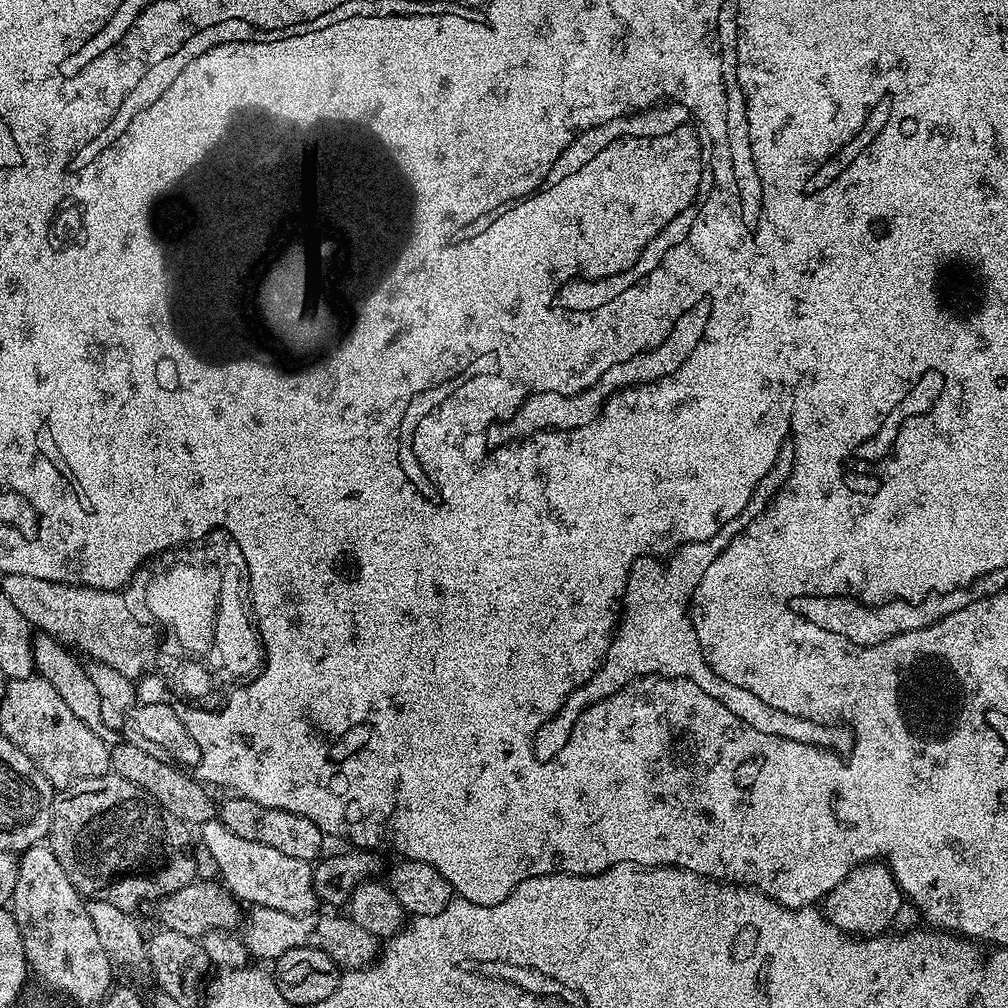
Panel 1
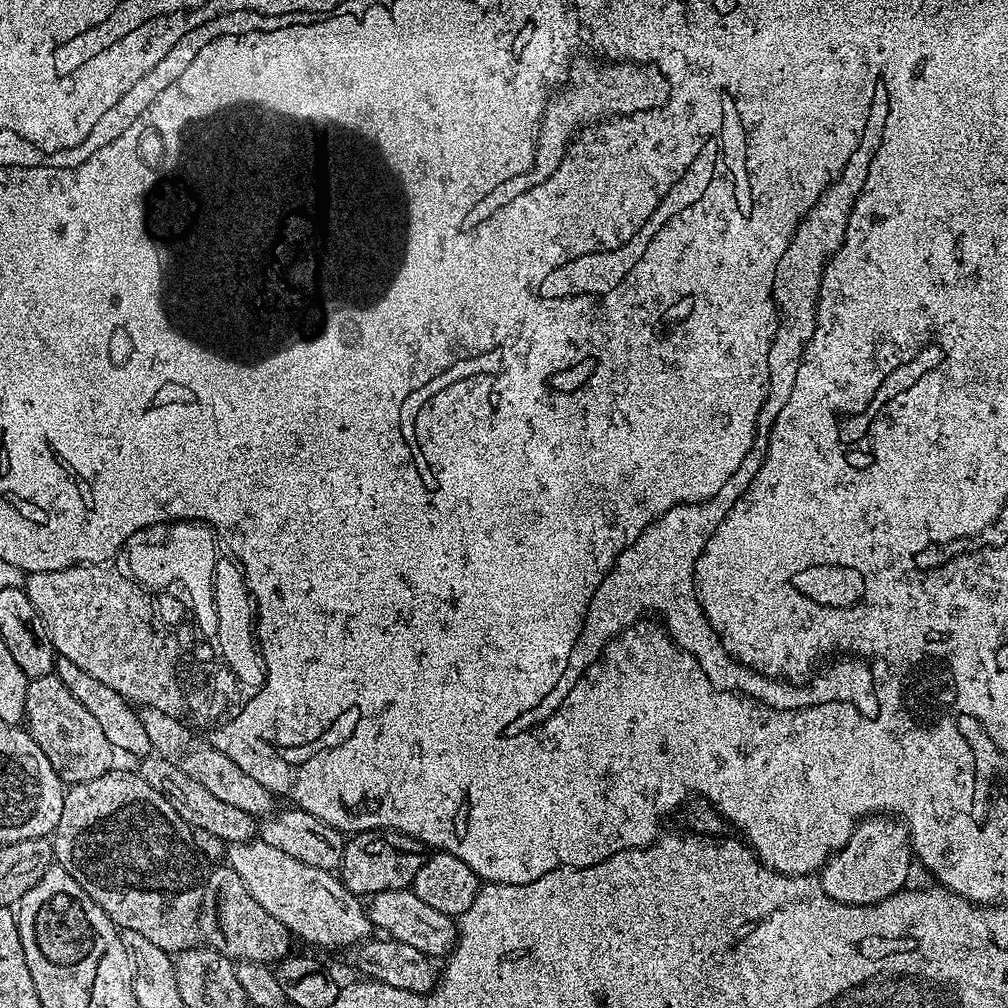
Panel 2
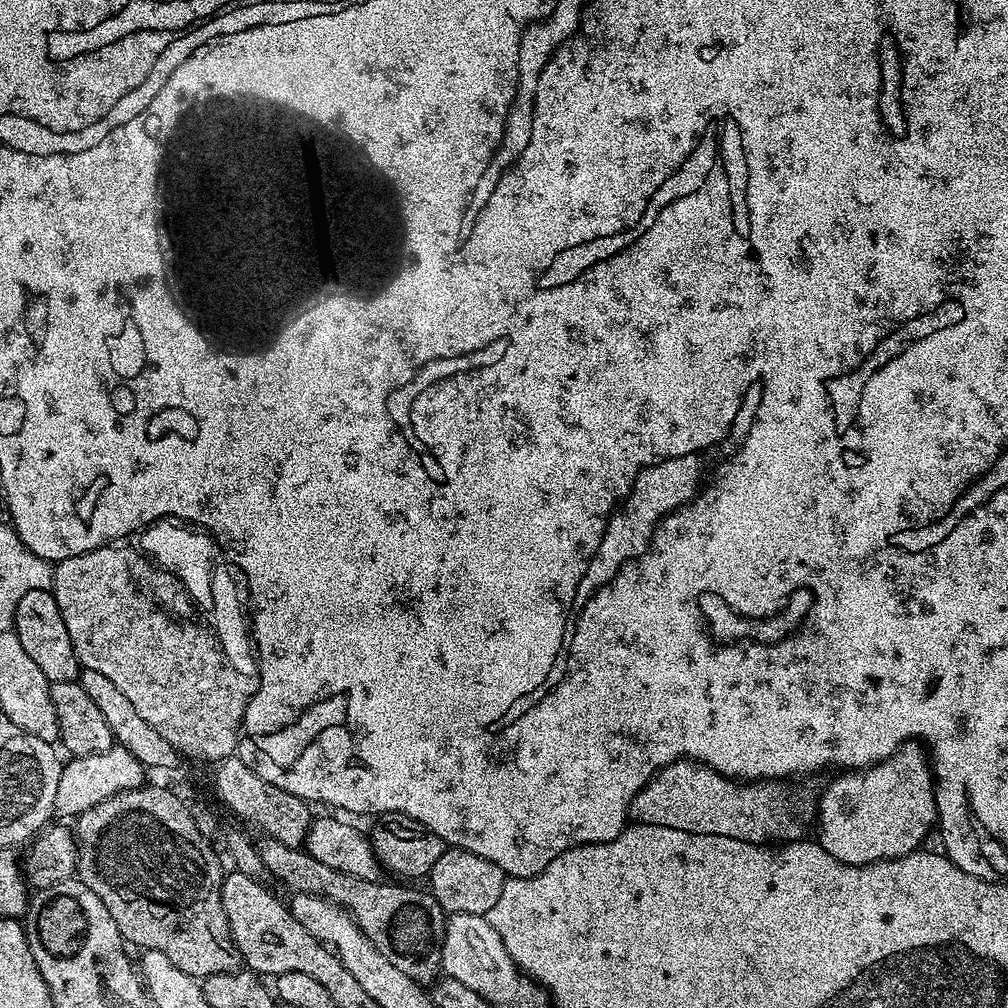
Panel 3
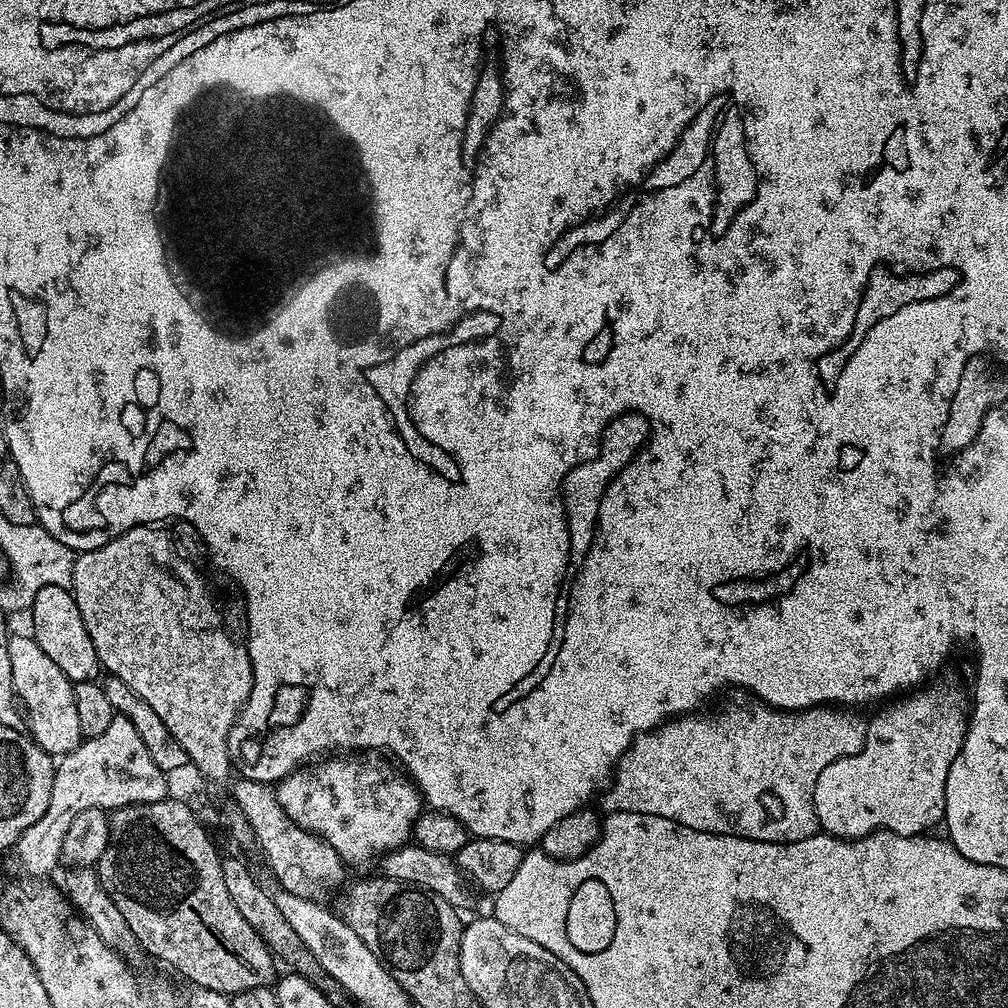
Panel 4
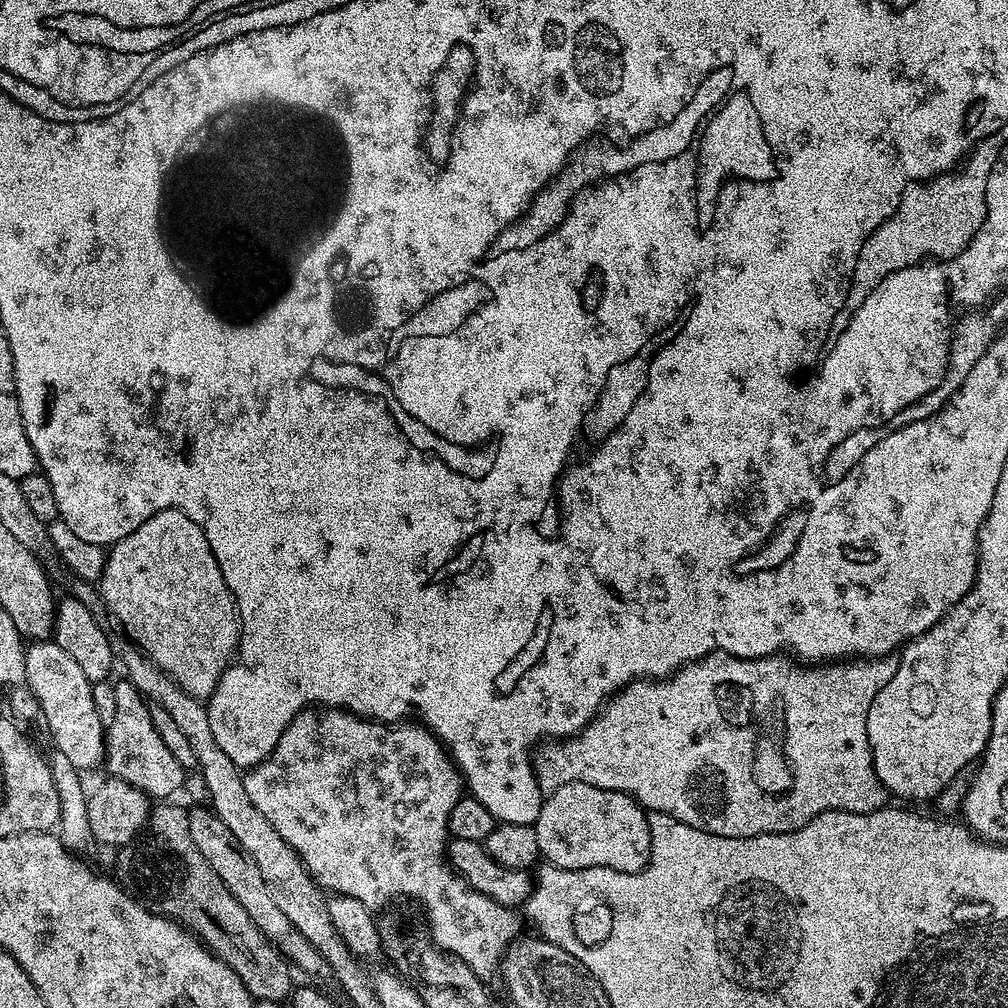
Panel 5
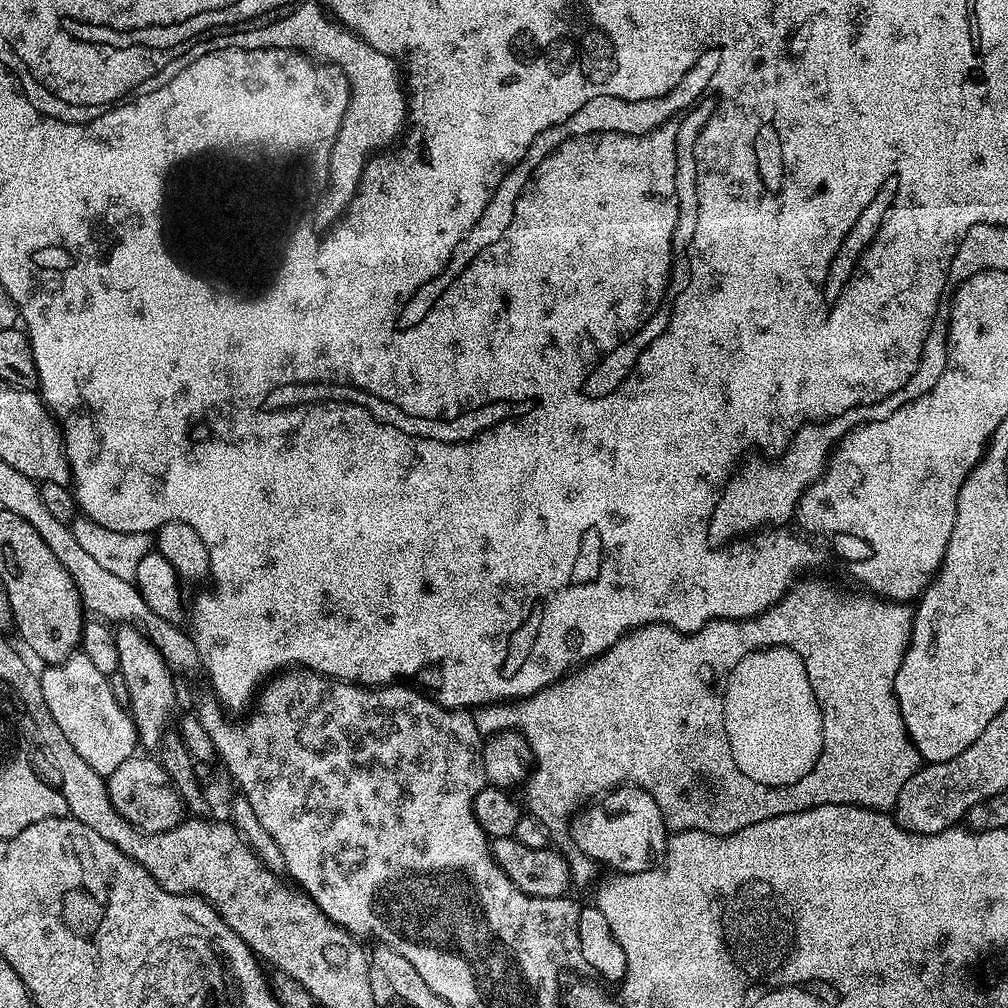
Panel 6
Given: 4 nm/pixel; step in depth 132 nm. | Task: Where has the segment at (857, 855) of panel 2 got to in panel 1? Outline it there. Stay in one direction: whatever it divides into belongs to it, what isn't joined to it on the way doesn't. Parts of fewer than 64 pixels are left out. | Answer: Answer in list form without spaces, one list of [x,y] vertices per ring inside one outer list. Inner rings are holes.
[[[865,862],[858,870],[849,871],[847,877],[839,883],[833,892],[829,892],[822,901],[822,911],[828,921],[845,934],[859,934],[867,938],[885,931],[884,928],[900,912],[902,893],[896,880],[883,863]]]

